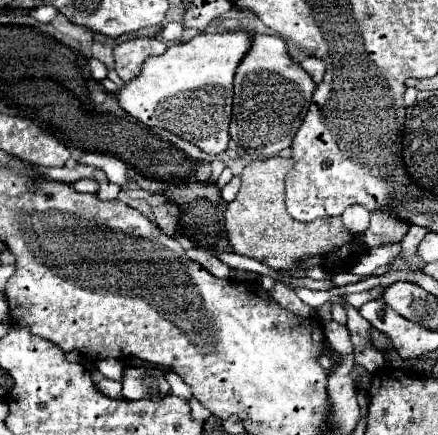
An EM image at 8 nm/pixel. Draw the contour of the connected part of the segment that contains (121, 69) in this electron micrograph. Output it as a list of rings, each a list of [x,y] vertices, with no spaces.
[[[136,36],[132,40],[126,40],[118,46],[114,46],[114,62],[118,76],[128,82],[134,76],[138,76],[142,62],[150,56],[160,56],[168,48],[164,40],[148,38],[148,36]]]

